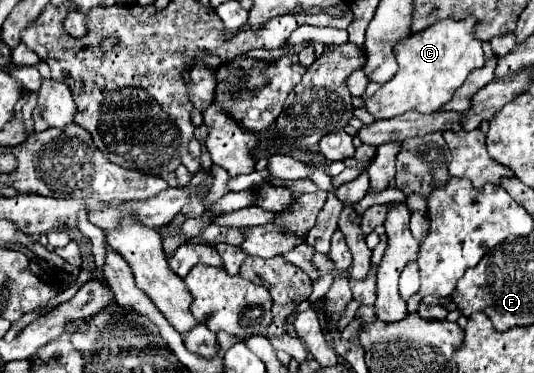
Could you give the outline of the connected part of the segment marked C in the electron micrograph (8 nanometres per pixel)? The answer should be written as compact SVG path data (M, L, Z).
M466 17L462 21L444 19L428 27L424 33L418 33L412 39L396 45L394 53L400 69L370 99L366 99L366 111L376 121L380 121L398 117L406 111L434 113L442 109L452 99L454 91L466 81L466 77L474 69L480 69L486 61L482 53L482 43L476 37L472 37L474 23L476 21L472 21L472 17Z

